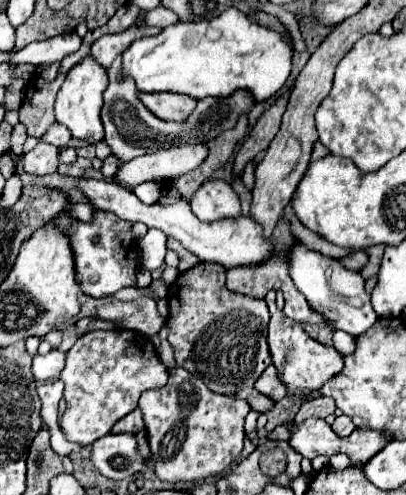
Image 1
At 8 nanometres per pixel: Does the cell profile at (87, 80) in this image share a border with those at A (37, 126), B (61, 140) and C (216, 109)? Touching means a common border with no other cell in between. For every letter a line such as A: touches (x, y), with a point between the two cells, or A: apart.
A: touches (55, 97)
B: touches (66, 128)
C: touches (102, 104)

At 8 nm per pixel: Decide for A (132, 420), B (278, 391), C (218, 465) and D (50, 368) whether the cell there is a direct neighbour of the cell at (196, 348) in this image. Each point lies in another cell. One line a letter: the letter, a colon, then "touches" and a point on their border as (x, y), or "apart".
A: apart
B: touches (261, 374)
C: touches (204, 382)
D: apart

